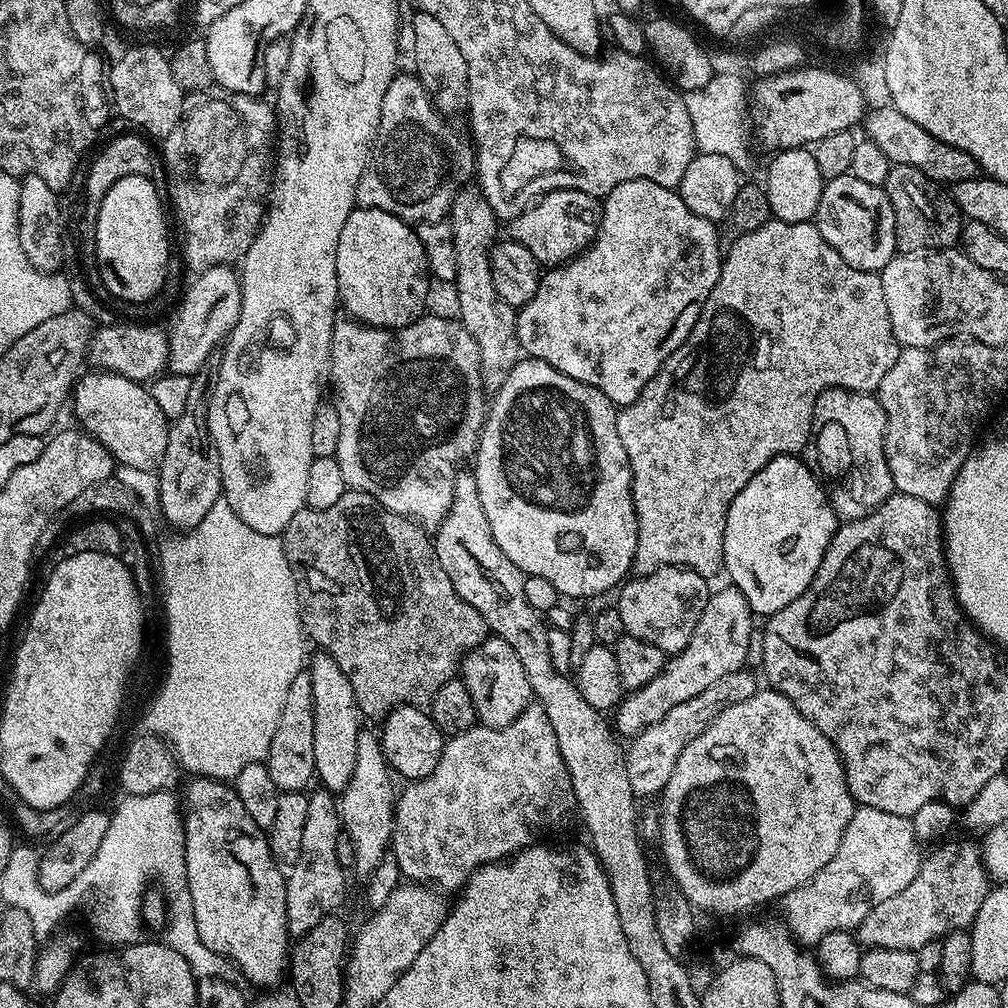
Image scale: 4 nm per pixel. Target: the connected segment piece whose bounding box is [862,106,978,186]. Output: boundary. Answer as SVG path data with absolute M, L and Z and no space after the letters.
M891 106L876 108L867 113L862 121L862 128L865 128L867 139L882 146L882 151L886 153L889 160L897 164L914 166L922 170L931 180L936 181L941 186L951 186L963 180L975 180L978 176L978 169L974 158L966 154L966 150L958 150L958 146L944 144L934 134L922 130L918 122L910 122L906 114L902 114Z

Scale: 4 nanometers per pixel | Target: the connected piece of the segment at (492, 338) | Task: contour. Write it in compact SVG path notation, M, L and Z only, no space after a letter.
M461 187L452 200L450 223L454 249L457 254L457 276L454 281L456 300L460 303L458 319L478 346L480 373L488 390L501 388L514 365L522 359L522 349L516 333L517 309L499 296L492 277L489 253L497 239L498 221L490 210L490 202L480 193L479 187Z

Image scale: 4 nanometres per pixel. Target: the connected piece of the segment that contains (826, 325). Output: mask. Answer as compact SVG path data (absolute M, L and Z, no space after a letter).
M771 218L756 230L750 230L731 241L729 250L720 265L720 277L706 298L704 308L700 311L698 322L690 330L686 342L670 354L670 358L646 382L640 397L633 404L623 405L617 411L616 425L618 438L622 438L622 446L628 455L632 471L632 501L636 507L638 522L638 542L636 543L636 559L634 568L637 573L647 574L655 568L665 566L683 566L692 568L699 576L713 578L721 575L724 562L724 531L726 518L734 498L776 456L800 454L809 447L812 435L812 415L814 406L821 392L828 388L846 388L849 392L875 393L880 387L882 378L890 366L898 360L901 345L894 338L894 330L890 326L890 310L886 310L886 294L882 294L882 278L878 272L867 272L850 266L822 238L815 223L782 222Z

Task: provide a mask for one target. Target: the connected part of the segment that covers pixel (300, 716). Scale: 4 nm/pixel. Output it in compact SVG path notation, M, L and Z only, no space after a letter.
M301 670L286 689L286 702L282 702L282 714L278 718L278 730L274 730L274 738L270 738L267 765L270 778L274 778L274 786L281 792L304 792L308 783L313 783L316 774L314 762L314 682L312 673Z

